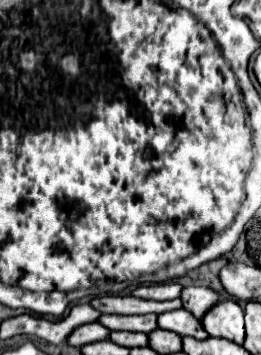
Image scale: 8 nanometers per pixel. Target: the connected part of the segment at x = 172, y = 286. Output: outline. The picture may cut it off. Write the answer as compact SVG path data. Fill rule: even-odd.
M176 282L168 284L150 284L150 286L138 286L132 290L132 296L144 298L144 300L174 300L180 296L182 286Z

